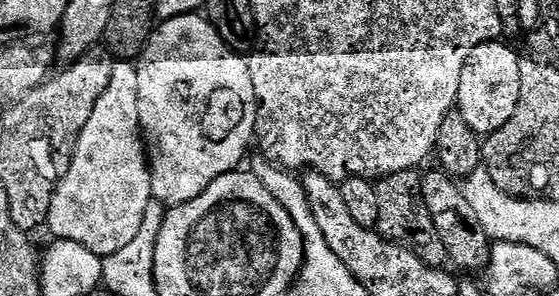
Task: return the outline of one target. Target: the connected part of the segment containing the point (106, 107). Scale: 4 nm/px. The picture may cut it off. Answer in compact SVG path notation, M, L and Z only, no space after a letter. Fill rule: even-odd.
M121 60L113 67L113 75L109 81L109 86L103 92L103 96L99 96L99 100L95 104L95 108L91 112L91 116L87 120L87 124L83 128L83 132L77 141L77 147L73 150L73 160L69 163L69 170L62 176L61 181L57 183L57 188L53 192L53 199L51 200L51 208L49 209L49 221L47 223L47 230L53 233L54 239L69 239L71 241L79 241L96 254L108 256L115 252L119 252L121 248L130 244L131 240L138 235L139 230L143 226L143 218L147 214L147 206L153 197L153 175L154 171L151 169L151 162L145 159L145 146L141 143L141 102L143 106L143 98L137 95L137 89L140 88L141 82L137 79L137 70L133 67L134 63L129 60Z

